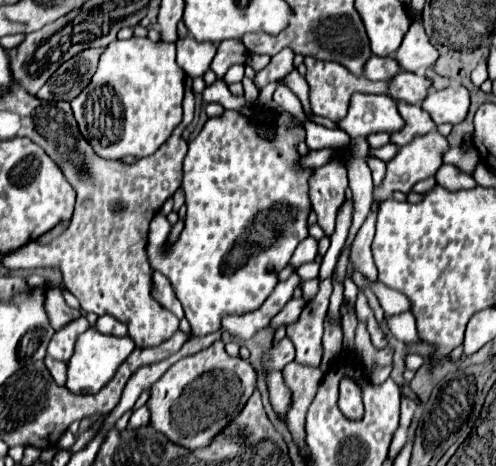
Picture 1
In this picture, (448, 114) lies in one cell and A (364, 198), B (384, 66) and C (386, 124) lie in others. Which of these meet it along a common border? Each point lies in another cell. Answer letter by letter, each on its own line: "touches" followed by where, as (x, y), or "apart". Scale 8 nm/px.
A: apart
B: apart
C: apart

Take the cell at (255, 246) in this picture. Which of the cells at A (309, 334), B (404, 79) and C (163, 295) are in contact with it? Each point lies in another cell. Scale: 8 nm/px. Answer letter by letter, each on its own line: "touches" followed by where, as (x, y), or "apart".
A: apart
B: apart
C: touches (173, 290)

